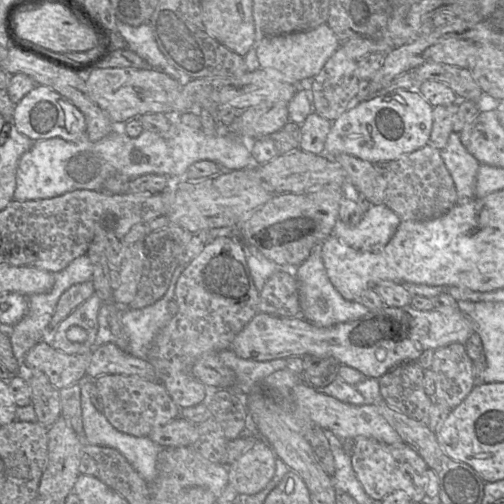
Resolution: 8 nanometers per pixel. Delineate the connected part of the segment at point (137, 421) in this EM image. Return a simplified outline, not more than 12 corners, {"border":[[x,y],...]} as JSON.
{"border":[[94,379],[103,414],[122,433],[145,437],[180,416],[158,381]]}

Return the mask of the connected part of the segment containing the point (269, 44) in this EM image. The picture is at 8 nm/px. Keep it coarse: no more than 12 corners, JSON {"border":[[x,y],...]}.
{"border":[[326,23],[254,44],[261,68],[312,81],[341,45]]}

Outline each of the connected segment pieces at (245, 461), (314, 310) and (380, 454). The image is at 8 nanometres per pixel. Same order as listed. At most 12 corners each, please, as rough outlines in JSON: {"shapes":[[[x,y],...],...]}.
{"shapes":[[[257,439],[228,466],[228,485],[241,497],[273,478],[277,456]],[[321,244],[295,268],[300,317],[329,327],[370,312],[344,299],[325,270]],[[356,437],[349,455],[370,498],[426,498],[428,466],[408,444]]]}

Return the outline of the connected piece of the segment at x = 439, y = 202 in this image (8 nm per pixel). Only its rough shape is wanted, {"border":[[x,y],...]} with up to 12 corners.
{"border":[[440,150],[391,161],[384,204],[401,221],[458,203]]}

